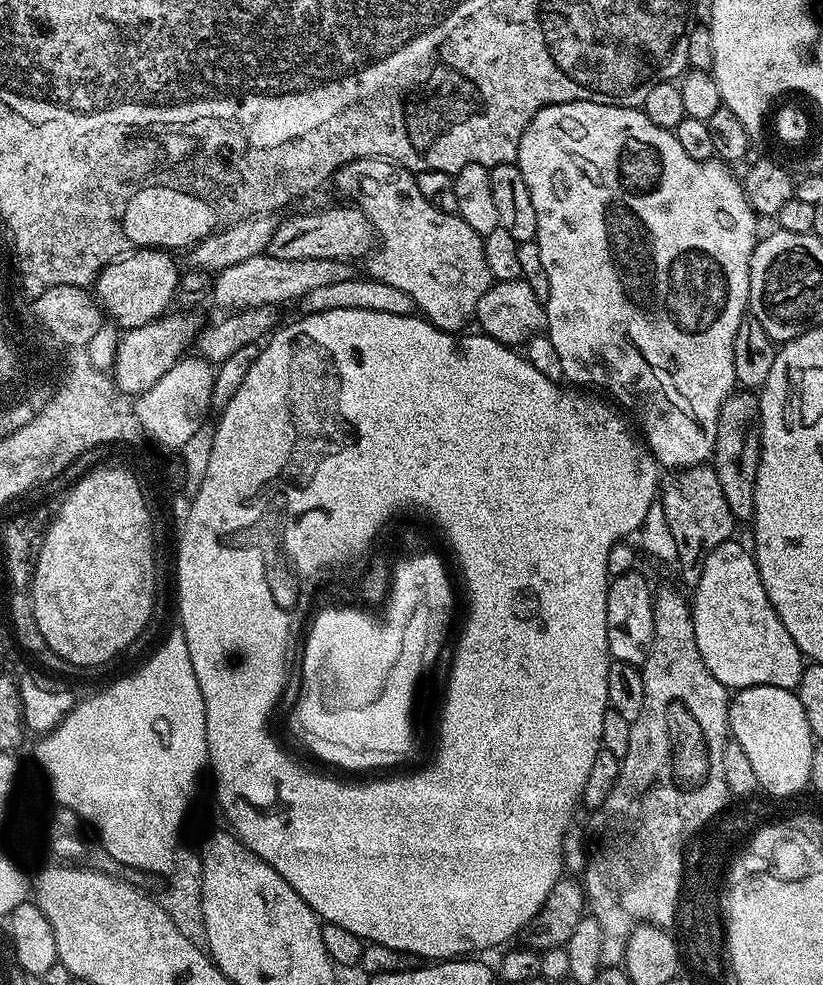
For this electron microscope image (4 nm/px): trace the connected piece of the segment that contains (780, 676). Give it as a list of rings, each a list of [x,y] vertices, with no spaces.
[[[727,540],[710,550],[702,566],[702,578],[698,578],[691,593],[698,654],[702,654],[706,670],[729,690],[763,684],[799,689],[806,657],[798,650],[794,638],[790,638],[786,626],[782,626],[782,618],[778,618],[766,594],[766,586],[762,586],[755,555],[738,540]]]

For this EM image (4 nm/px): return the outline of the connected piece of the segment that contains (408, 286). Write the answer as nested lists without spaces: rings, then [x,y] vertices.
[[[367,156],[364,160],[343,164],[334,174],[335,180],[337,190],[344,196],[352,195],[356,199],[353,200],[355,207],[364,211],[376,231],[378,247],[367,257],[367,275],[375,280],[384,280],[408,294],[435,328],[451,333],[463,329],[460,327],[476,315],[478,298],[482,298],[482,294],[486,294],[488,287],[494,283],[490,266],[486,266],[484,237],[470,230],[470,226],[466,226],[466,222],[455,212],[443,212],[430,206],[430,202],[422,198],[422,190],[418,190],[415,175],[391,160]]]

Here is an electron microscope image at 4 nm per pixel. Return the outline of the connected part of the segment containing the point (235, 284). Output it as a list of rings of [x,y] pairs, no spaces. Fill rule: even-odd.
[[[267,254],[254,258],[246,258],[246,262],[238,262],[238,266],[230,266],[222,270],[212,281],[210,297],[223,310],[237,310],[252,307],[264,307],[292,300],[299,301],[301,296],[320,286],[330,283],[343,282],[354,276],[353,265],[343,260],[327,260],[314,258],[313,260],[283,260]]]

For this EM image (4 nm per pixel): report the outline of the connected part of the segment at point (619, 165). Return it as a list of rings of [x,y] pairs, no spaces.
[[[589,100],[551,104],[538,110],[518,142],[515,164],[522,170],[522,178],[526,178],[526,190],[530,190],[530,202],[534,202],[534,214],[538,214],[535,242],[538,250],[542,250],[542,267],[546,270],[546,279],[550,281],[546,301],[546,334],[558,349],[564,380],[576,386],[597,384],[617,400],[615,403],[621,409],[629,408],[640,419],[639,431],[657,465],[665,469],[668,467],[668,470],[679,470],[692,468],[695,464],[708,464],[713,459],[720,411],[737,387],[734,334],[738,334],[738,326],[748,312],[750,258],[757,241],[757,215],[752,211],[737,173],[735,176],[732,173],[735,171],[719,158],[690,158],[690,154],[686,154],[686,150],[682,150],[682,145],[678,143],[675,131],[650,122],[648,115],[640,108],[623,108]]]

